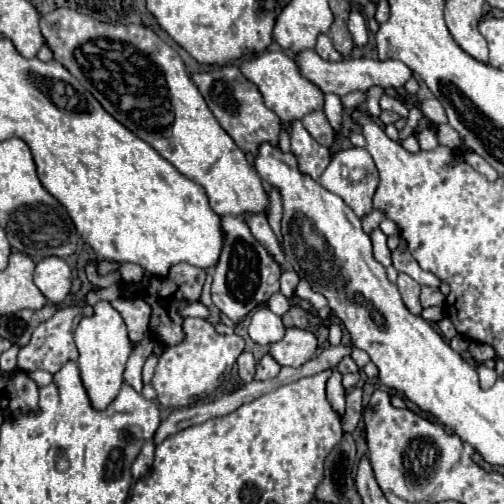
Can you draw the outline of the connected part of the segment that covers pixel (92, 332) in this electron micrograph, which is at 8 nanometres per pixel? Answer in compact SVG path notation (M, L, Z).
M108 300L96 302L92 306L92 310L94 310L92 316L86 316L84 320L78 322L78 326L74 330L74 340L76 340L78 352L80 352L78 366L80 366L82 382L90 396L90 402L96 410L104 410L120 392L120 386L124 382L122 374L124 374L126 358L132 352L132 342L128 338L126 324L124 324L120 312L116 312Z

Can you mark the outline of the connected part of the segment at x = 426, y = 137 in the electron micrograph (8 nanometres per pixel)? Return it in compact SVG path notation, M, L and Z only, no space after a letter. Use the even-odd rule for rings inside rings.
M422 118L422 120L420 120L416 132L418 132L418 140L420 140L420 148L422 148L422 150L434 150L434 148L438 146L436 130L430 126L428 118Z

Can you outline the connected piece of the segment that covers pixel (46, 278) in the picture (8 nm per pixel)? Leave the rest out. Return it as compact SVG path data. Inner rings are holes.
M48 256L34 268L34 284L48 298L48 302L62 304L72 288L72 270L62 258Z

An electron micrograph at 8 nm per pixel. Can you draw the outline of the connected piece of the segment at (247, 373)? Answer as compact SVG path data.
M242 352L236 360L238 364L238 374L242 378L242 382L252 382L254 380L254 370L256 370L256 362L252 352Z

